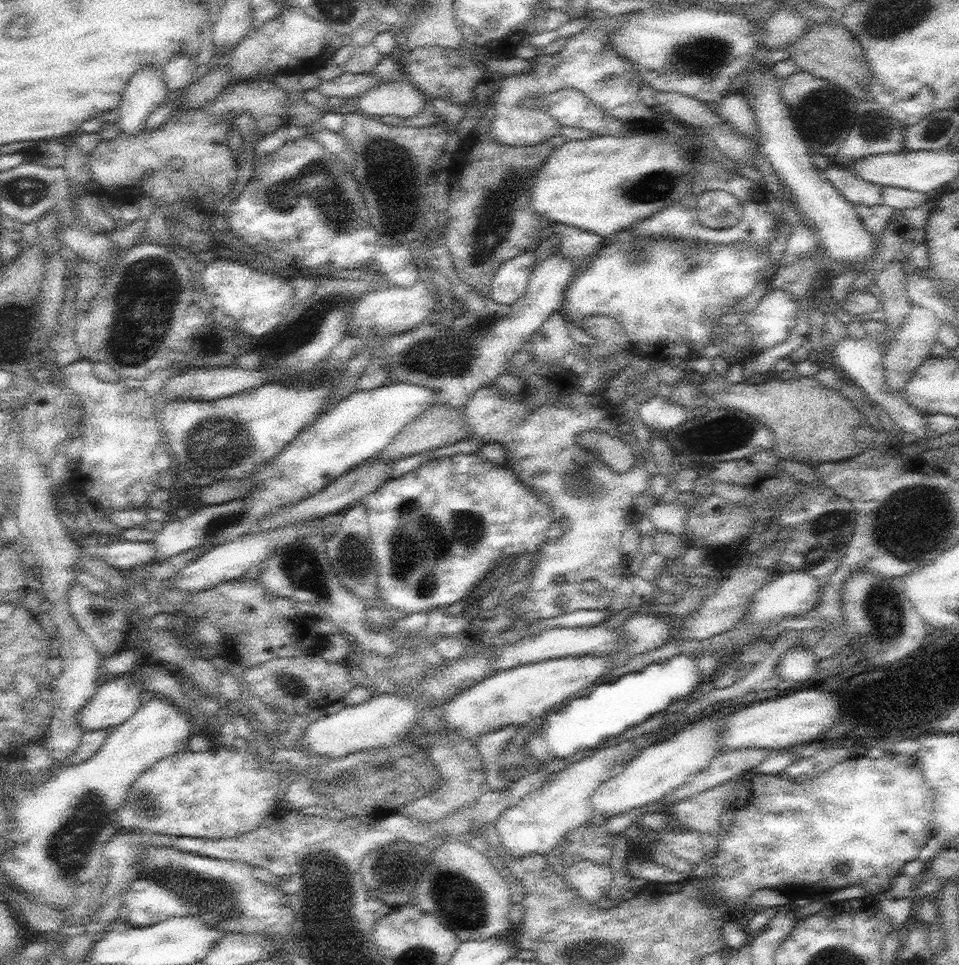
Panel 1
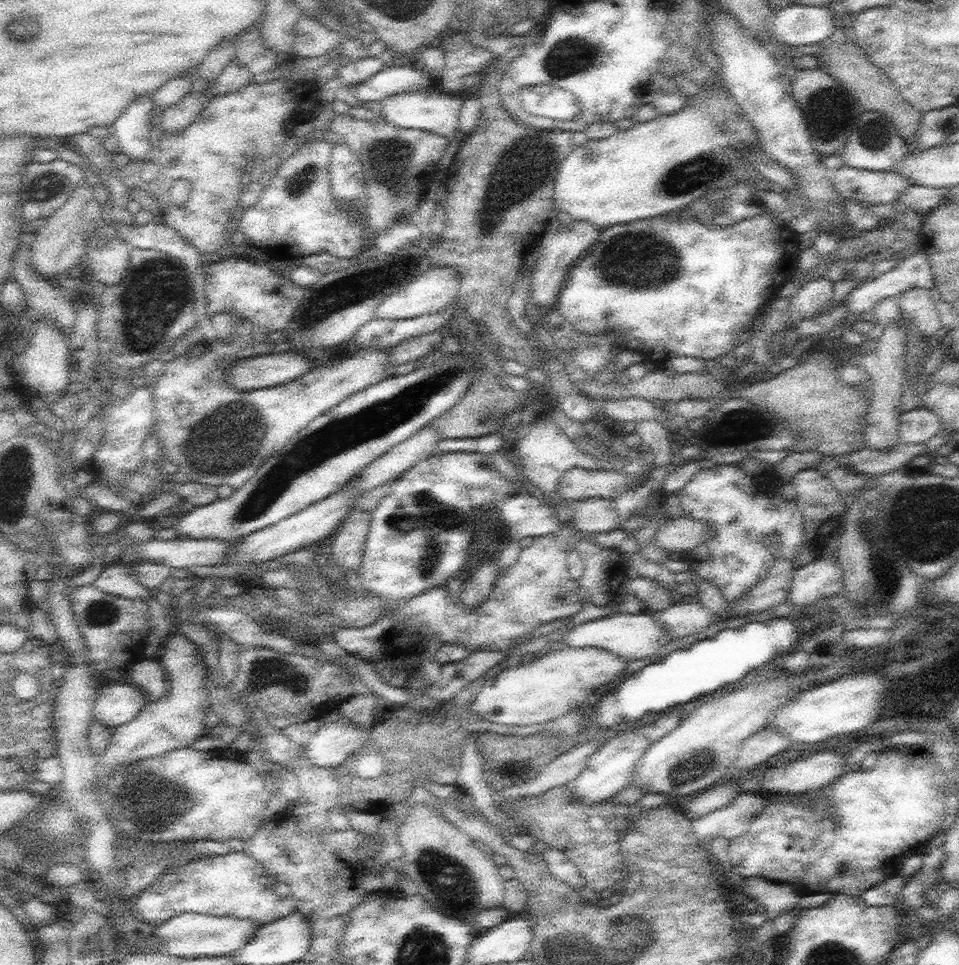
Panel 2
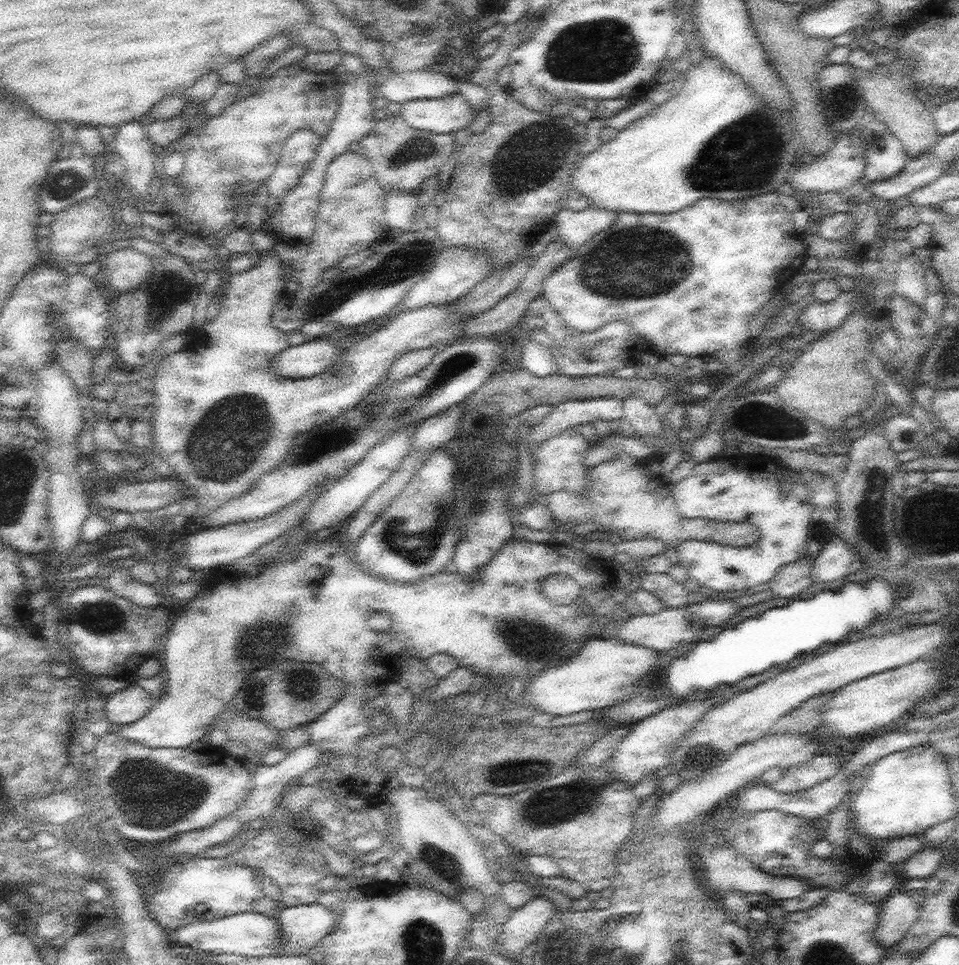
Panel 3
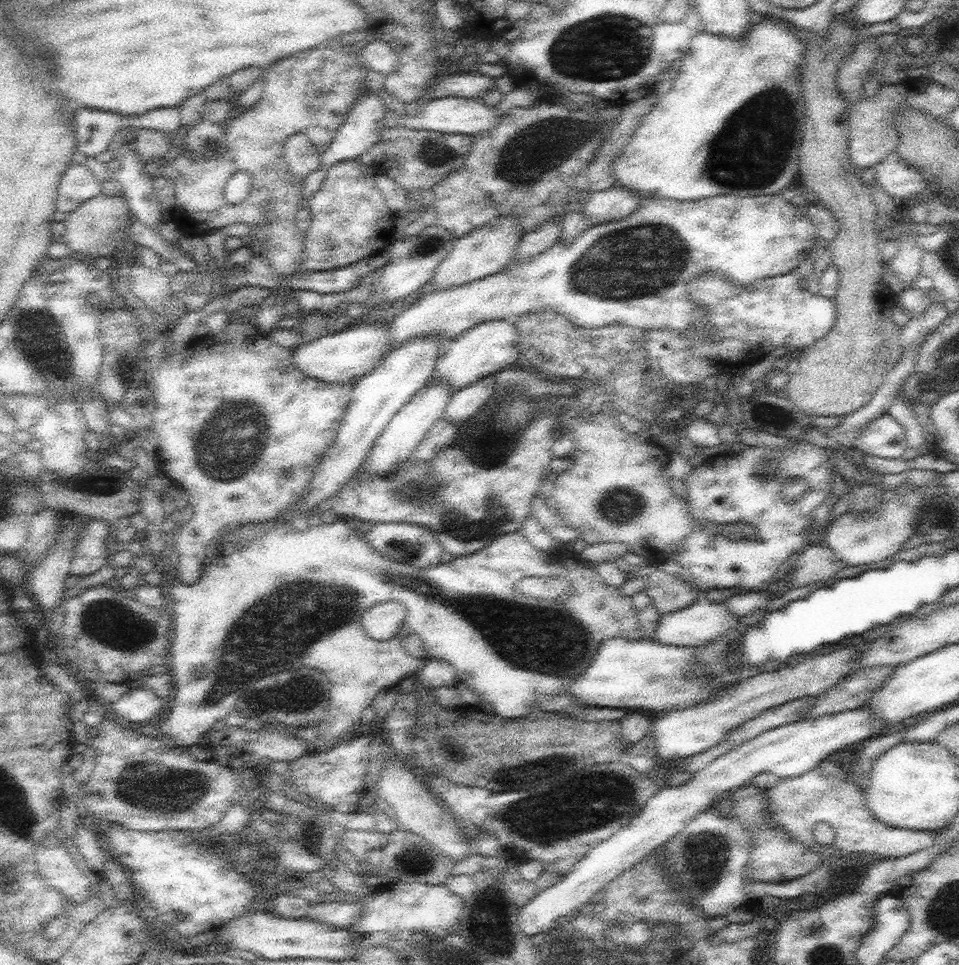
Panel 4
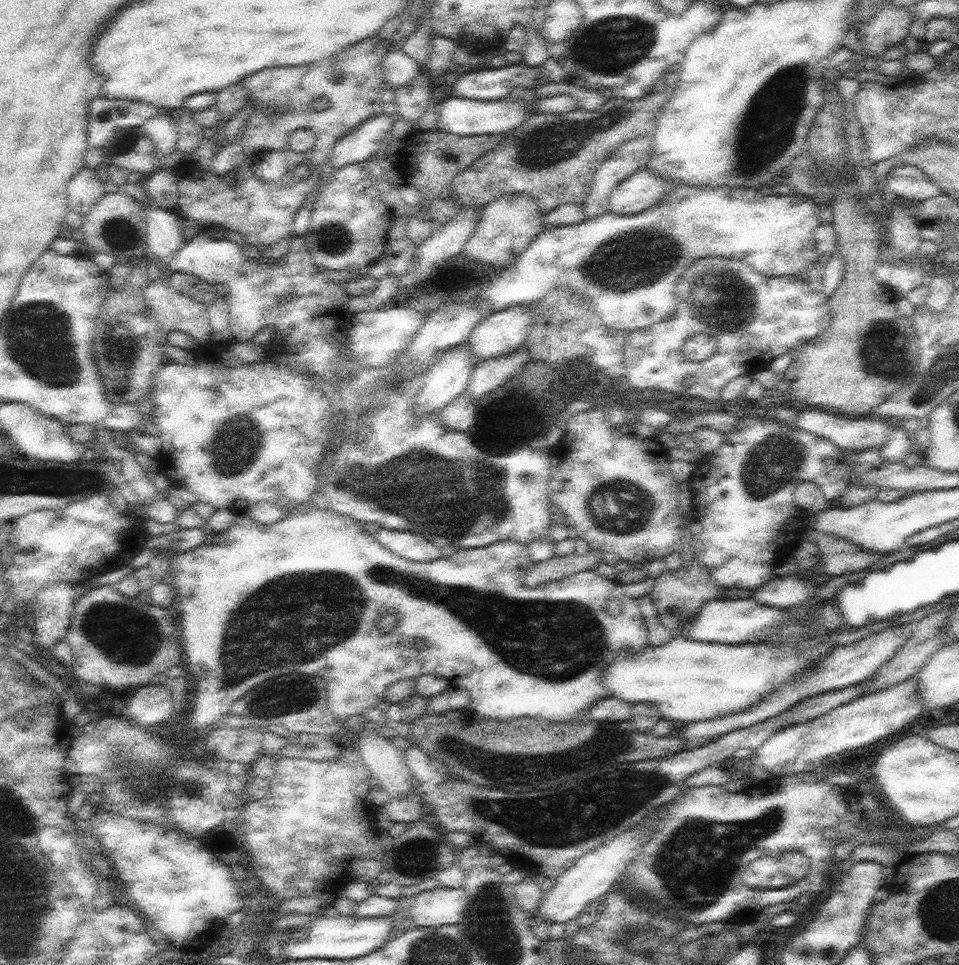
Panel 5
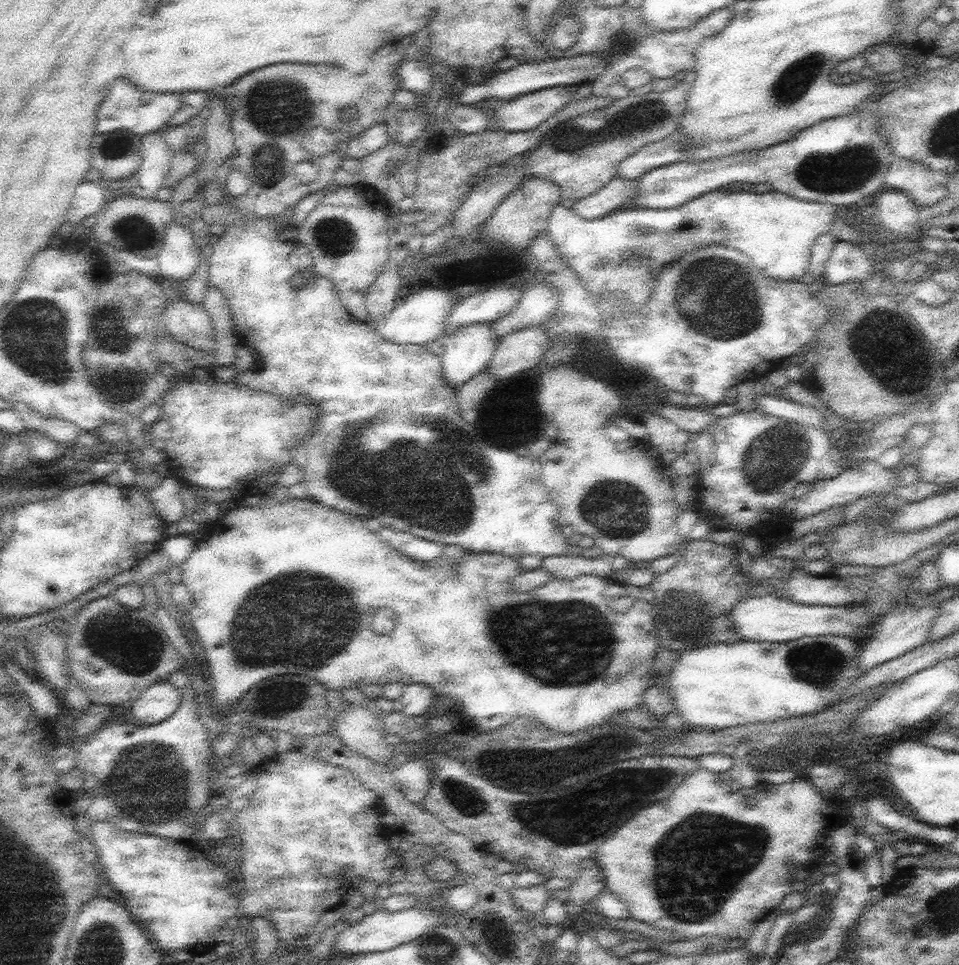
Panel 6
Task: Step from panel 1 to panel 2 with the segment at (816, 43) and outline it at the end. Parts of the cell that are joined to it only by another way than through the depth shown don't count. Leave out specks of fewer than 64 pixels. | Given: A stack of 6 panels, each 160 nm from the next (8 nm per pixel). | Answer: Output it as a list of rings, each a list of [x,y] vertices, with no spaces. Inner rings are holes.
[[[828,40],[820,42],[820,44],[826,46],[826,49],[819,54],[814,54],[822,63],[819,67],[835,76],[848,90],[851,90],[865,111],[884,113],[893,122],[897,133],[909,145],[916,144],[922,114],[904,100],[896,83],[888,76],[888,73],[877,67],[856,41],[836,43]]]

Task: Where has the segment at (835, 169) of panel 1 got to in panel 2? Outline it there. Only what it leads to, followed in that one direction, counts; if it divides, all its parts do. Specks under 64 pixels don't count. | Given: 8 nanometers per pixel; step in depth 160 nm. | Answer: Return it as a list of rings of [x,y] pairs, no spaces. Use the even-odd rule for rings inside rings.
[[[844,165],[832,172],[833,184],[846,199],[863,201],[868,206],[894,203],[915,184],[900,171],[878,171]]]

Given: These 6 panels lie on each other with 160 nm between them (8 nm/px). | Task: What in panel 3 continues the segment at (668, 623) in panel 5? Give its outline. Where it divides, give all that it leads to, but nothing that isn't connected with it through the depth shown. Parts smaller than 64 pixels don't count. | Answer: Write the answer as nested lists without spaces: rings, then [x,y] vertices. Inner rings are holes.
[[[641,572],[641,586],[645,591],[654,593],[663,600],[665,608],[682,608],[687,606],[689,591],[684,583],[674,581],[668,573]]]

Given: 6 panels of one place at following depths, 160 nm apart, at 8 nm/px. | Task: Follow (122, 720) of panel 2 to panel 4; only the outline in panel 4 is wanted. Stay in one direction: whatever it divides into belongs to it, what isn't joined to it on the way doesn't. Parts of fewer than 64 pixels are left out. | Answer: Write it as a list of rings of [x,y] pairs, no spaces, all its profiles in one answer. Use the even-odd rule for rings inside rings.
[[[143,685],[122,695],[114,704],[114,710],[127,722],[140,722],[143,725],[148,720],[158,717],[162,712],[163,703],[164,701],[150,688]]]

